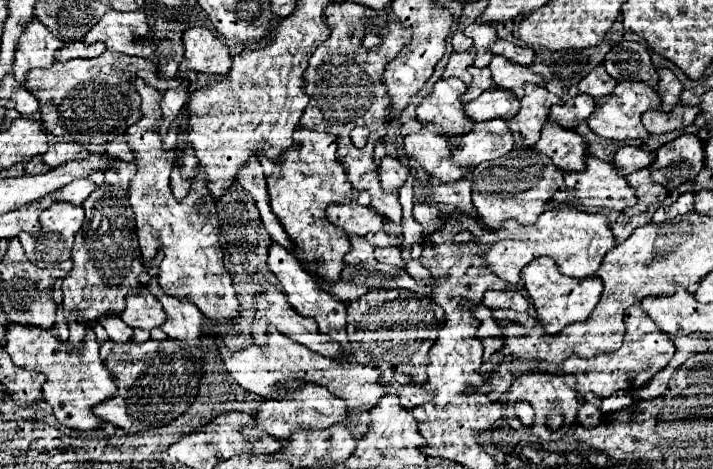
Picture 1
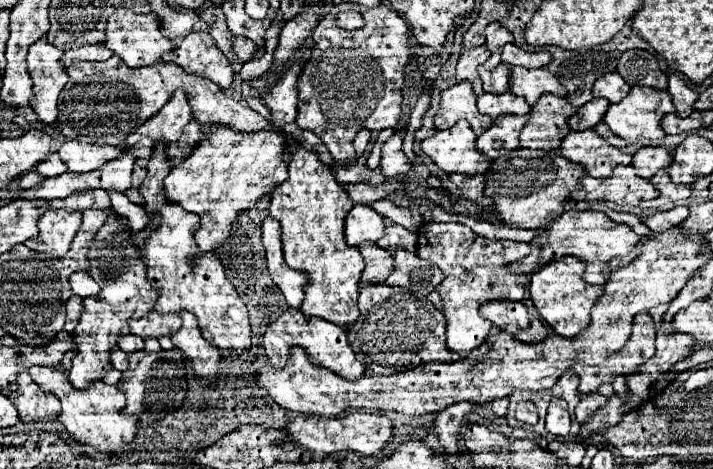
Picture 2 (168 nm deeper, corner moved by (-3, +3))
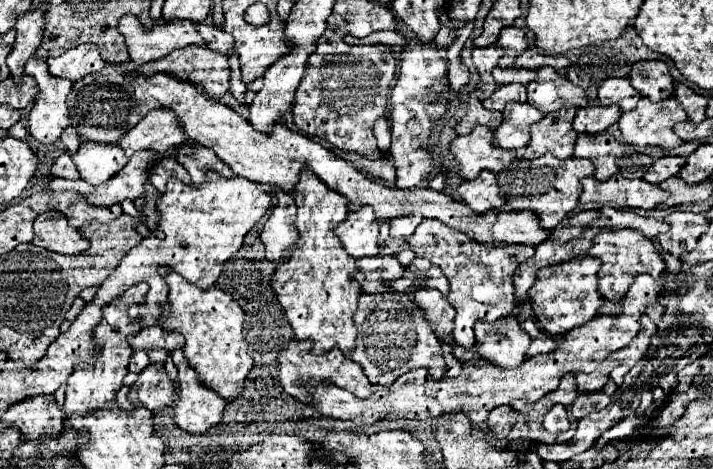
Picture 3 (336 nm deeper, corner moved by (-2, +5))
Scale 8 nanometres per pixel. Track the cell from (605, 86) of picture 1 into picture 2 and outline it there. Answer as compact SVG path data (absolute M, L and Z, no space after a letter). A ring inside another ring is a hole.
M605 73L593 83L593 97L605 97L611 103L621 101L629 91L629 85L619 77L619 73Z

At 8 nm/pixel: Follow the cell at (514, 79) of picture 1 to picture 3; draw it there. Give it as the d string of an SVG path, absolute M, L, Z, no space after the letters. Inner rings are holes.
M552 67L538 69L538 79L528 83L528 103L540 109L544 115L558 111L560 107L588 107L588 97L582 87L570 83L564 75Z

